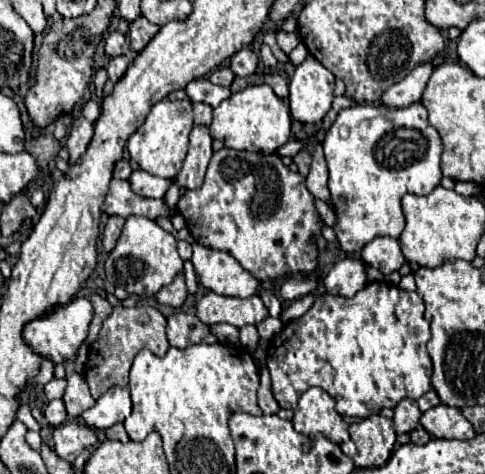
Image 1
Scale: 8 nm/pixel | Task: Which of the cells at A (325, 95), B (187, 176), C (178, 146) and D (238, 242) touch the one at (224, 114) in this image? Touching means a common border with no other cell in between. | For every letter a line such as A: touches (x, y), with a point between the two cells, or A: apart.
A: touches (290, 111)
B: touches (209, 133)
C: apart
D: touches (249, 150)

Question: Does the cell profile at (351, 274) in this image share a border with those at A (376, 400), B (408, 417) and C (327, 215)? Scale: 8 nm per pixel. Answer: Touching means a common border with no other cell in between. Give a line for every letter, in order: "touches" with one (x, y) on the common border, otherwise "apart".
A: touches (346, 296)
B: apart
C: apart

